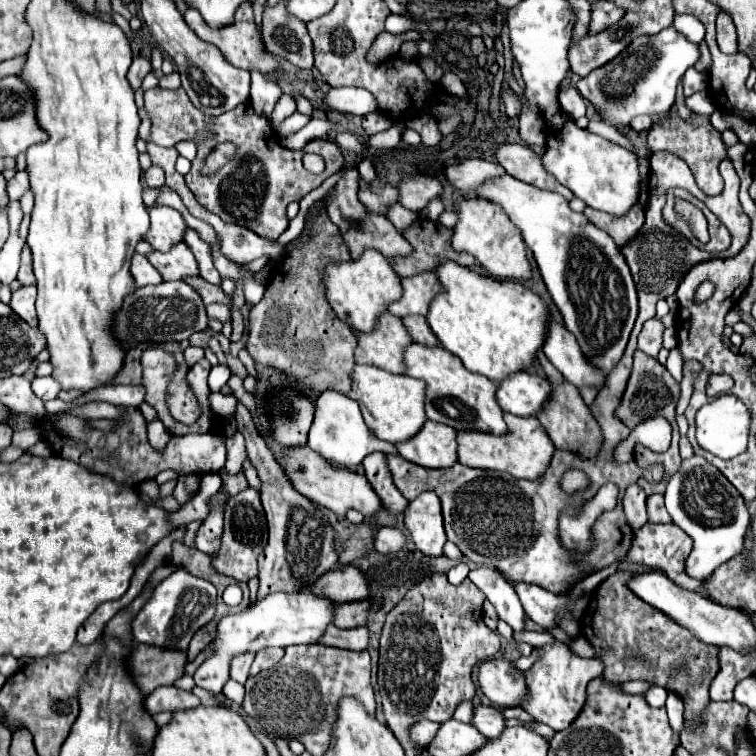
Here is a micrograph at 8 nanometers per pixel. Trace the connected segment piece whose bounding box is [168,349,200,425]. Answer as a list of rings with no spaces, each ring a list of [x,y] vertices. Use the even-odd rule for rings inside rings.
[[[180,349],[176,351],[176,355],[180,361],[178,361],[178,371],[174,373],[170,387],[168,387],[168,407],[170,407],[170,413],[176,421],[182,421],[186,425],[194,425],[200,417],[200,407],[198,407],[198,401],[194,399],[194,393],[190,391],[190,385],[186,383],[188,367],[184,363]]]

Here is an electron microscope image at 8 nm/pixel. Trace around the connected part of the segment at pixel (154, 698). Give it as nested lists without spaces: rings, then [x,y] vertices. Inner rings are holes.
[[[158,687],[146,697],[146,709],[148,713],[160,713],[160,711],[190,711],[200,705],[200,699],[190,693],[182,691],[178,687]]]

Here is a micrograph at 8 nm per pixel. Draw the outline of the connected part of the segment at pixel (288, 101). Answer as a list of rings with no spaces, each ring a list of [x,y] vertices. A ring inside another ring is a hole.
[[[282,95],[282,97],[278,99],[278,103],[276,103],[276,107],[274,107],[272,117],[268,117],[268,119],[270,119],[270,125],[278,131],[280,123],[282,123],[286,117],[290,117],[294,111],[296,111],[296,101],[294,101],[294,97]]]

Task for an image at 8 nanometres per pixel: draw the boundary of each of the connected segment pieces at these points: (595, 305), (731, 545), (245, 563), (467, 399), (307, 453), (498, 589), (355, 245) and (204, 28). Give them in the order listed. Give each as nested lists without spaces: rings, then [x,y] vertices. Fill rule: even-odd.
[[[508,173],[500,175],[498,179],[490,179],[490,183],[482,183],[482,187],[476,187],[474,195],[500,205],[504,209],[504,213],[510,217],[510,221],[522,231],[524,243],[534,253],[534,259],[542,273],[542,279],[554,299],[556,307],[560,309],[560,313],[564,317],[566,329],[576,337],[586,359],[608,375],[610,369],[622,357],[628,337],[630,337],[630,331],[634,327],[636,315],[638,315],[636,285],[632,281],[632,275],[630,275],[624,255],[620,251],[616,251],[616,243],[610,239],[610,235],[606,231],[594,227],[586,219],[586,215],[574,213],[562,195],[526,185],[524,181],[518,181],[518,179],[510,177]]]
[[[694,455],[686,459],[680,471],[670,477],[664,497],[672,521],[680,529],[684,529],[694,541],[694,549],[686,559],[686,573],[690,577],[708,579],[718,565],[726,563],[742,551],[744,537],[750,527],[750,513],[746,509],[746,501],[716,467],[710,467],[704,457]]]
[[[246,489],[240,495],[232,497],[226,505],[222,547],[216,553],[212,567],[218,573],[224,573],[236,581],[248,581],[258,575],[258,555],[266,547],[266,543],[268,543],[268,527],[266,527],[266,515],[260,503],[260,493],[254,489]]]
[[[412,343],[404,351],[404,365],[410,377],[426,381],[426,415],[432,421],[454,427],[456,431],[482,431],[504,435],[508,427],[504,423],[504,411],[496,401],[498,385],[490,379],[484,379],[478,373],[466,371],[462,361],[456,355],[450,355],[444,347],[426,347]]]
[[[292,447],[288,457],[286,457],[284,471],[286,471],[286,475],[292,481],[296,491],[300,491],[310,501],[334,511],[336,515],[346,515],[346,511],[354,509],[368,519],[384,509],[376,491],[370,487],[366,475],[358,475],[358,473],[344,469],[344,467],[328,467],[326,459],[322,459],[310,447]]]
[[[476,567],[468,573],[468,579],[486,595],[486,599],[496,607],[498,617],[506,621],[514,631],[526,629],[526,613],[522,611],[522,603],[510,583],[506,583],[504,575],[498,569]]]
[[[372,215],[364,219],[364,223],[356,223],[348,229],[348,233],[342,235],[352,259],[358,259],[364,249],[376,249],[380,251],[388,261],[396,257],[406,257],[412,253],[410,243],[402,237],[402,233],[396,231],[396,227],[382,215]]]
[[[242,3],[238,7],[238,11],[236,11],[236,21],[232,25],[224,27],[224,29],[212,29],[212,27],[208,27],[206,21],[202,19],[202,15],[198,15],[196,9],[188,9],[184,13],[184,21],[188,23],[188,27],[202,41],[208,41],[208,43],[216,45],[232,65],[236,65],[240,69],[246,69],[246,71],[260,71],[262,75],[272,75],[272,73],[276,73],[280,69],[280,63],[278,63],[276,55],[268,53],[266,47],[264,47],[264,43],[262,43],[262,37],[260,37],[260,31],[256,27],[256,21],[254,21],[252,5],[250,3]]]

